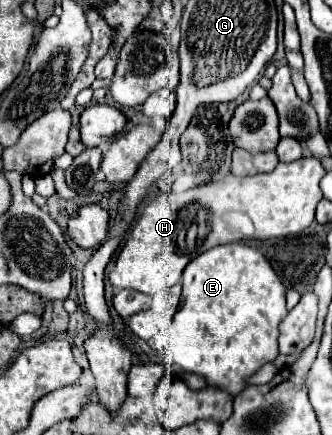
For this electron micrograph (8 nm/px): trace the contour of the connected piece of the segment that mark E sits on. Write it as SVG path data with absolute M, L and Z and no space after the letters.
M223 244L199 254L183 270L181 306L171 326L153 342L161 356L179 364L187 372L205 376L209 386L223 388L235 396L245 388L245 380L257 372L261 364L272 362L279 355L277 326L285 314L285 286L271 268L269 260L257 248L247 244Z

